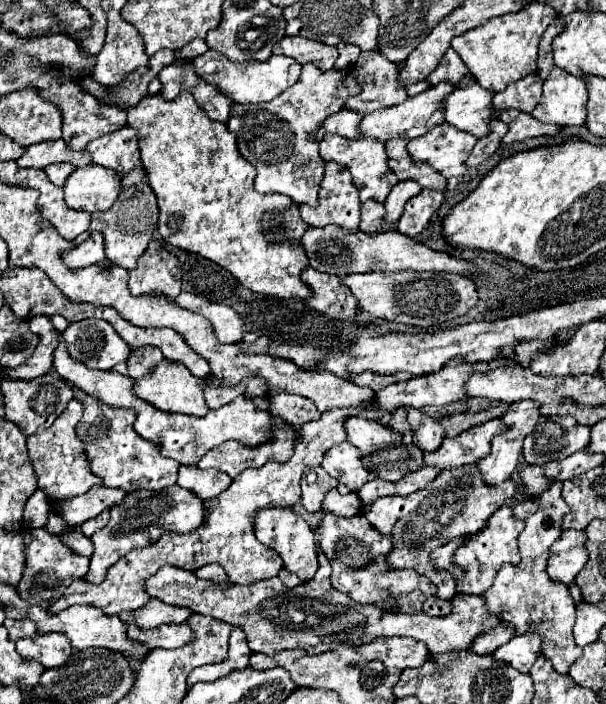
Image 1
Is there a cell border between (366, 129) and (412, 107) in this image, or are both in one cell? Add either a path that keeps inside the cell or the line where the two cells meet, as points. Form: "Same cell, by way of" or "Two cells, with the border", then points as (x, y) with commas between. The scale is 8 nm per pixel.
Same cell, by way of (388, 118)

